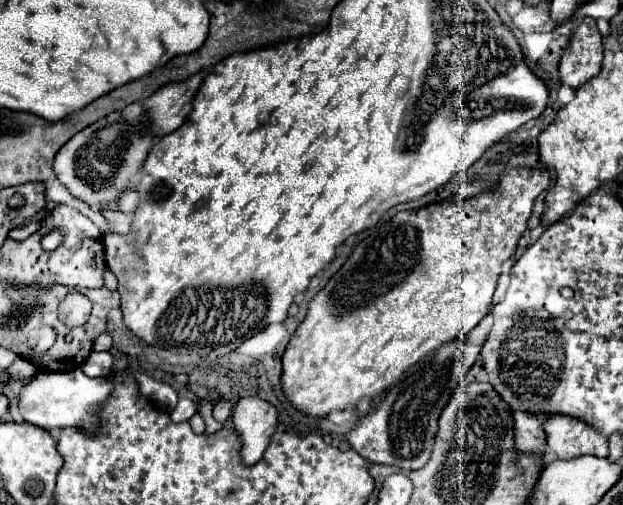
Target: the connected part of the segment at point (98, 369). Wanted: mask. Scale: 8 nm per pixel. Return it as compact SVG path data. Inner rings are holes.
M92 352L84 364L84 372L88 376L108 376L112 372L114 356L110 352Z

